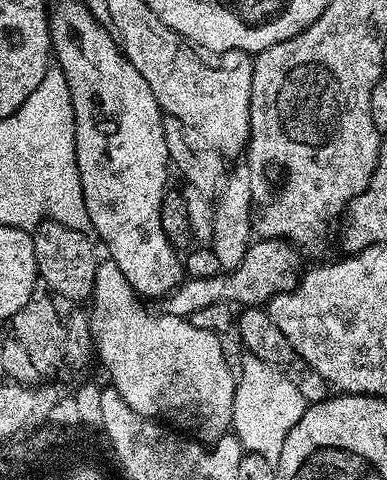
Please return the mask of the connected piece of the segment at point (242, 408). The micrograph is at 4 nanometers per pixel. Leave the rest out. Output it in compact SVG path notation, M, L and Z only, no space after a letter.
M244 354L241 357L236 376L231 431L240 440L245 453L253 452L275 462L280 458L286 434L290 434L290 430L294 430L294 422L302 418L306 402L302 394L298 394L298 386L294 386L284 372L262 362L262 358L257 356Z

